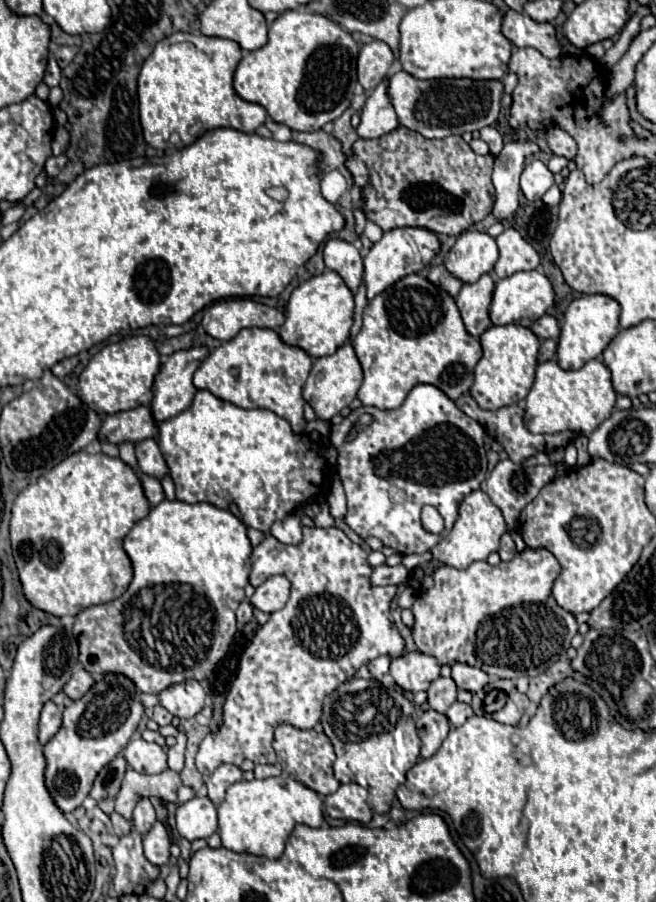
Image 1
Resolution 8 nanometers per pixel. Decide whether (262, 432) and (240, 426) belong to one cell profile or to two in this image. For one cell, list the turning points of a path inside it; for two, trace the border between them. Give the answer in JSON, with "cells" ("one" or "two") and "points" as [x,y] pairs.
{"cells":"one","points":[[252,433]]}

